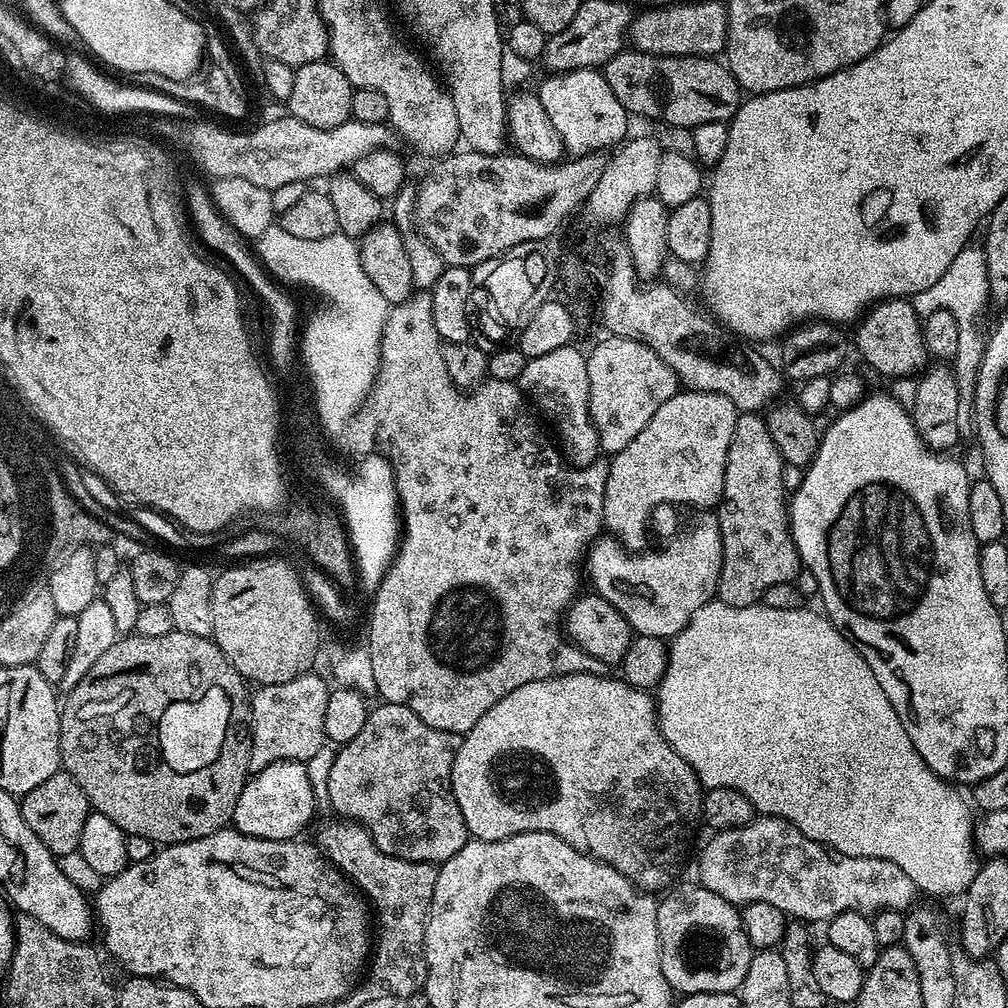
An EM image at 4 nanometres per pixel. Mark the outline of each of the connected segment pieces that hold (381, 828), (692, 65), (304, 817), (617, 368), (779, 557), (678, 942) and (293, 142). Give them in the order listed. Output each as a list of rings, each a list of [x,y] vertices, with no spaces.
[[[383,702],[377,705],[369,711],[366,726],[362,726],[360,733],[336,748],[329,780],[331,811],[337,817],[361,824],[386,854],[439,866],[454,858],[470,838],[462,810],[458,810],[458,802],[452,793],[452,767],[461,737],[454,732],[426,726],[426,722],[406,706]]]
[[[621,50],[602,71],[614,98],[629,114],[664,120],[660,122],[674,128],[696,129],[704,123],[731,121],[742,103],[742,89],[727,63],[711,56],[655,56]]]
[[[279,760],[263,768],[261,772],[249,775],[242,794],[238,794],[238,806],[234,806],[232,824],[236,831],[262,838],[263,840],[294,840],[301,835],[300,831],[317,815],[314,790],[311,788],[307,774],[307,763],[299,760]]]
[[[609,334],[604,338],[593,346],[588,356],[588,412],[592,415],[591,427],[599,451],[615,454],[626,450],[642,434],[658,406],[678,391],[678,381],[674,370],[640,340]]]
[[[755,412],[739,413],[734,422],[734,438],[730,438],[730,454],[726,454],[726,478],[724,479],[724,489],[722,490],[722,509],[724,508],[724,512],[721,511],[719,513],[720,529],[722,530],[722,574],[716,587],[718,599],[735,608],[761,603],[764,598],[764,592],[770,590],[770,586],[792,584],[795,581],[795,576],[802,572],[800,555],[792,541],[792,527],[788,525],[788,506],[790,500],[786,492],[784,496],[784,471],[786,471],[785,462],[778,454],[778,446],[774,442],[774,438],[770,438],[770,430],[768,429],[765,417]]]
[[[699,882],[677,883],[671,890],[665,891],[663,896],[656,906],[658,938],[660,939],[662,974],[666,974],[666,982],[672,987],[673,993],[693,996],[707,992],[735,993],[739,990],[746,978],[746,970],[750,970],[754,951],[750,938],[746,938],[746,930],[740,917],[741,909],[735,904],[726,902],[726,898],[718,898],[714,890],[706,890]]]
[[[285,116],[285,118],[268,122],[252,132],[242,133],[232,132],[202,121],[198,120],[189,125],[191,127],[188,130],[188,144],[191,156],[208,175],[212,176],[211,179],[243,178],[253,183],[254,186],[260,186],[268,191],[289,182],[312,182],[314,178],[337,175],[343,170],[351,169],[360,158],[366,158],[374,150],[389,147],[393,143],[392,136],[394,137],[393,129],[388,124],[371,124],[354,119],[330,130],[319,130],[318,127],[309,126],[300,119]]]

